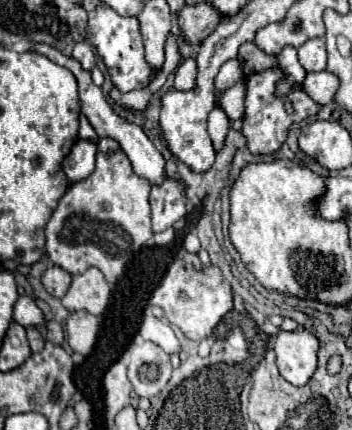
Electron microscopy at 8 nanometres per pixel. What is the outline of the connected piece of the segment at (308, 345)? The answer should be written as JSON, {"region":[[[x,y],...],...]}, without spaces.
{"region":[[[308,328],[280,332],[276,344],[276,366],[290,384],[304,386],[316,372],[318,350],[320,338]]]}

